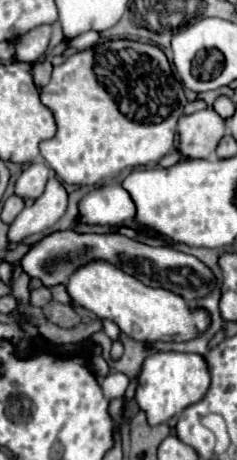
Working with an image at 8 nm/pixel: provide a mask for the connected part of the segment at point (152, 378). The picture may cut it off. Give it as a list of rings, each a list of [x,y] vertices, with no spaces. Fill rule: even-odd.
[[[155,352],[145,358],[139,388],[135,392],[137,404],[145,410],[149,424],[157,426],[167,422],[171,416],[181,414],[189,404],[195,404],[209,390],[209,370],[205,368],[205,358],[201,354],[183,352]]]

